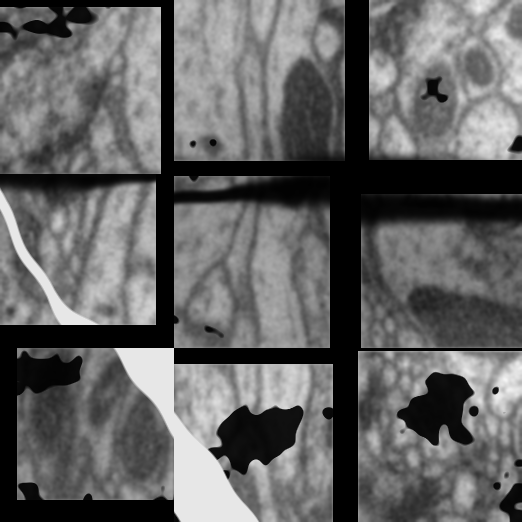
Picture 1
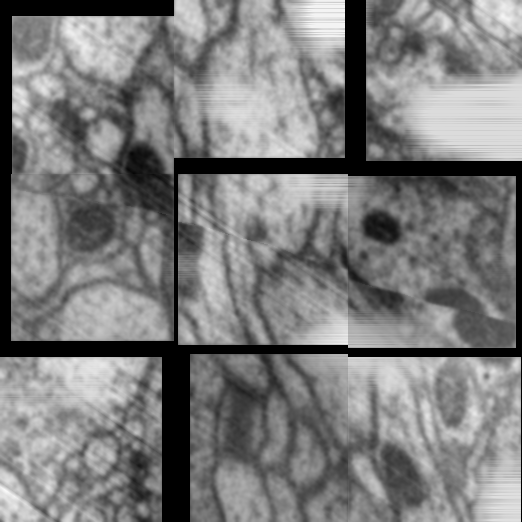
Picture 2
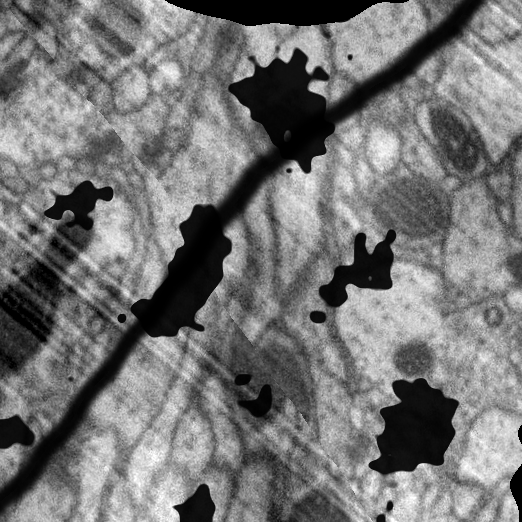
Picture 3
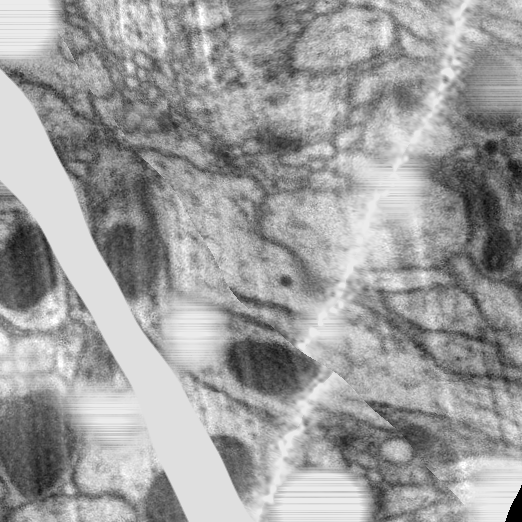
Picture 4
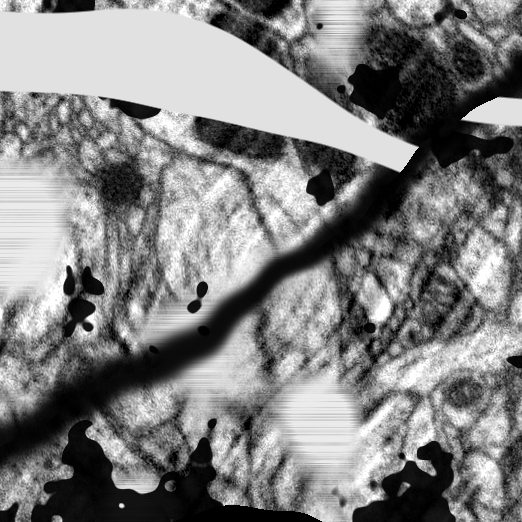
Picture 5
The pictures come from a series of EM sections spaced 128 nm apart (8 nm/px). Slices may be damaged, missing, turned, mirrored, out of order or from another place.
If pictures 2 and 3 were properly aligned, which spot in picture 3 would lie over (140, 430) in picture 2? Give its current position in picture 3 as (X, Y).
(355, 405)

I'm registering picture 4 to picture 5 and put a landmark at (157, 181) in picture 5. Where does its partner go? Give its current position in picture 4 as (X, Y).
(193, 161)

